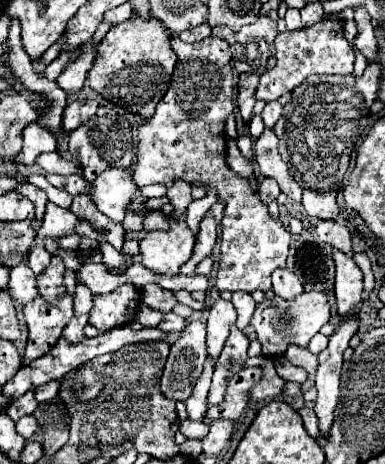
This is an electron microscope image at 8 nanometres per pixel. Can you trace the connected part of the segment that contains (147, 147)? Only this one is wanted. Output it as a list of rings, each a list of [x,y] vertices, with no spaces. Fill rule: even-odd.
[[[175,34],[171,46],[177,54],[177,66],[163,100],[155,114],[139,128],[137,164],[133,180],[137,186],[161,184],[171,188],[175,180],[185,180],[191,186],[215,188],[217,200],[225,202],[221,220],[221,260],[215,276],[219,292],[269,292],[271,274],[285,266],[291,234],[287,226],[273,218],[267,204],[249,186],[247,178],[235,174],[227,164],[225,120],[233,112],[233,72],[231,50],[221,38],[205,38],[195,44],[185,44]]]

